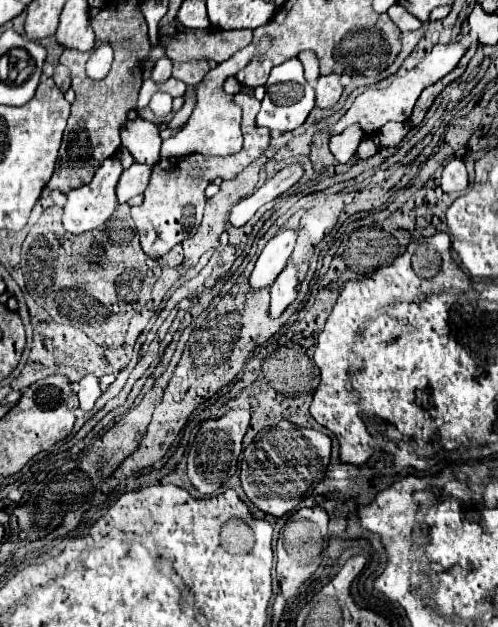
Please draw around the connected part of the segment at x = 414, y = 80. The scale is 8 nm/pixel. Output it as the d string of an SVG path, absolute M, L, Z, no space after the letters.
M460 41L458 43L450 43L450 45L434 45L434 49L412 71L408 71L404 77L396 77L390 87L386 87L386 89L366 89L364 93L360 93L354 99L352 107L346 111L346 115L342 115L342 119L336 125L330 127L328 137L334 137L334 135L342 133L350 125L358 125L364 135L374 135L374 133L380 131L380 127L370 127L370 121L380 123L380 125L384 125L388 121L400 121L400 123L408 121L410 115L412 115L414 103L420 97L422 89L428 87L428 85L434 85L444 75L448 75L458 65L458 61L460 61L460 57L464 53L466 53L466 47Z

